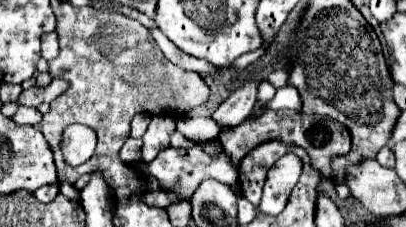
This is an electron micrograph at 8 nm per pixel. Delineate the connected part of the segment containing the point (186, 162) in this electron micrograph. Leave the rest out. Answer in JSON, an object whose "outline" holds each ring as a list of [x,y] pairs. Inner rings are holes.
{"outline":[[[200,145],[192,147],[192,149],[174,149],[174,147],[168,147],[164,149],[150,165],[148,165],[148,171],[150,175],[154,175],[160,185],[164,187],[164,191],[174,191],[182,197],[192,197],[194,189],[198,187],[198,181],[206,181],[206,179],[216,179],[216,181],[222,181],[226,185],[230,185],[232,189],[236,189],[236,181],[238,181],[238,171],[232,167],[230,159],[226,157],[226,153],[220,153],[218,157],[210,157],[202,151]]]}

